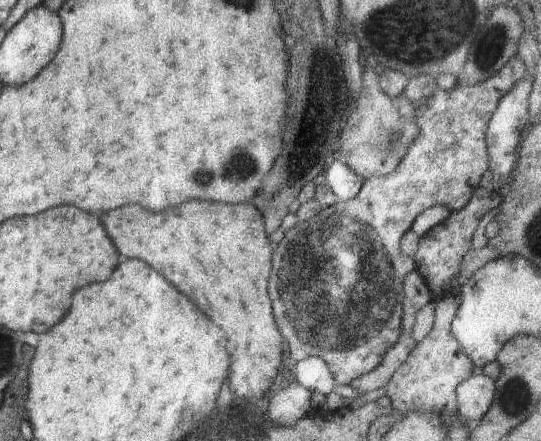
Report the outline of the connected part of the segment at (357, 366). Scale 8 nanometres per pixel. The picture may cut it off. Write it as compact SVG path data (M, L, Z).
M516 55L498 73L476 85L458 83L448 91L438 87L431 97L417 105L417 136L392 173L364 180L360 191L352 199L337 200L310 220L285 231L284 239L276 249L276 255L284 257L274 257L272 263L270 301L278 329L290 343L292 360L297 362L310 356L319 356L330 368L334 379L339 384L346 385L351 380L370 373L379 365L385 351L397 343L403 328L403 277L415 269L412 257L400 252L400 238L411 229L414 220L425 209L439 204L457 211L470 201L489 169L485 140L489 119L501 97L524 75L525 65Z

